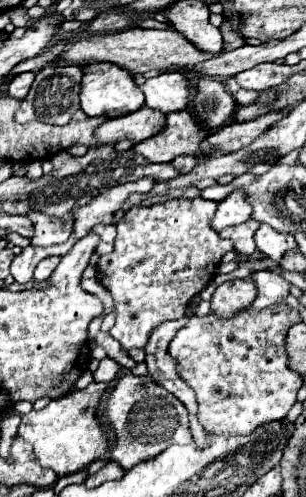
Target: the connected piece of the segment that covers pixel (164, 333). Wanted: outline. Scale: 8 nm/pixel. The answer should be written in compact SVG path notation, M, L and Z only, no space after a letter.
M184 317L180 321L172 321L172 323L166 323L166 325L160 325L158 329L154 329L150 341L144 347L144 351L146 351L144 361L146 361L148 373L154 377L154 381L158 381L162 387L166 387L172 395L176 395L188 407L192 435L202 445L204 443L202 441L204 439L204 429L196 421L196 397L194 397L194 391L178 377L178 371L176 371L178 363L168 355L170 341L174 339L176 331L188 323L188 319L190 317Z

